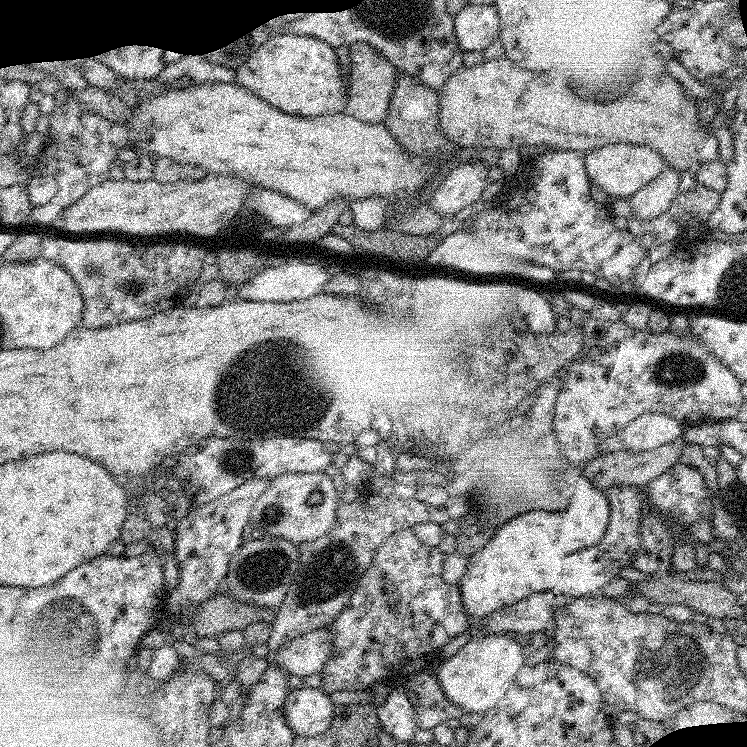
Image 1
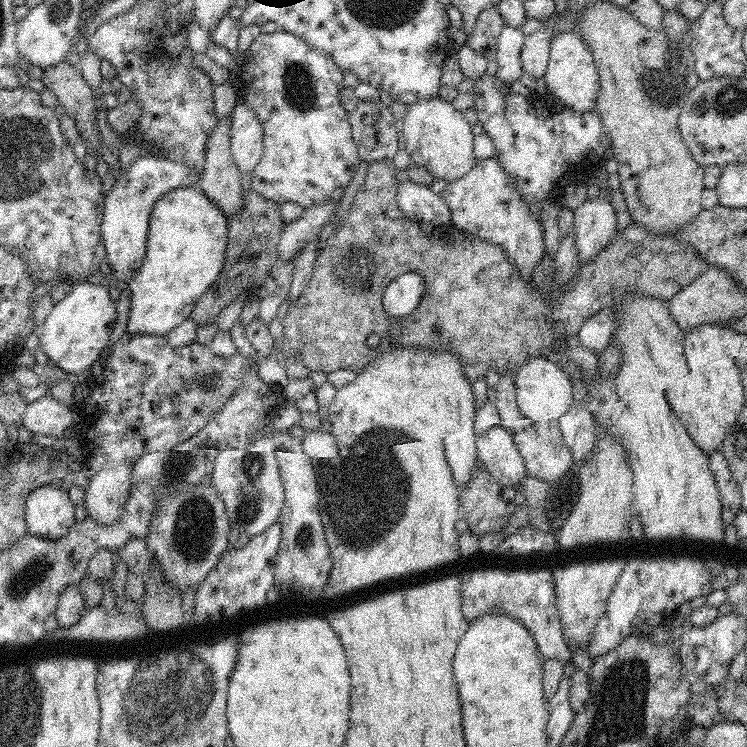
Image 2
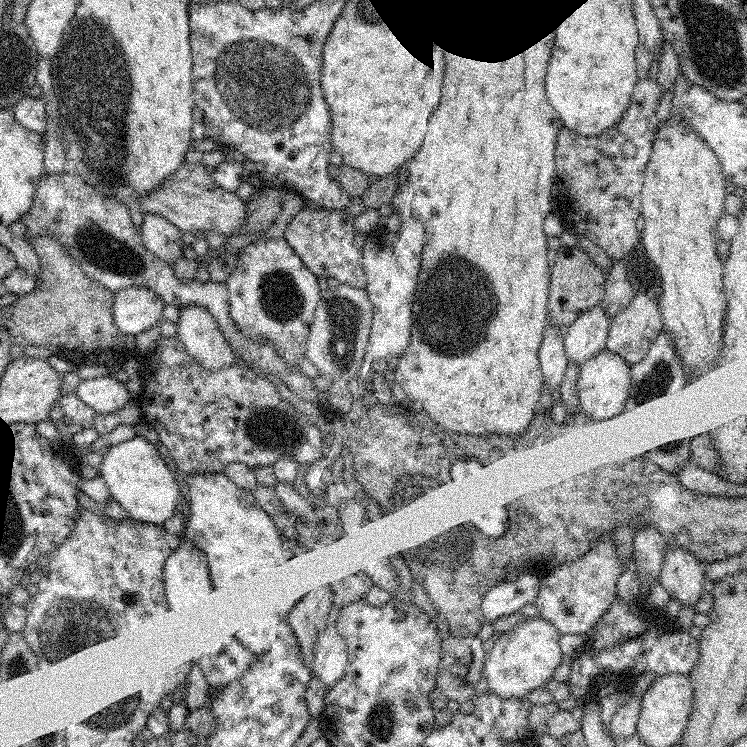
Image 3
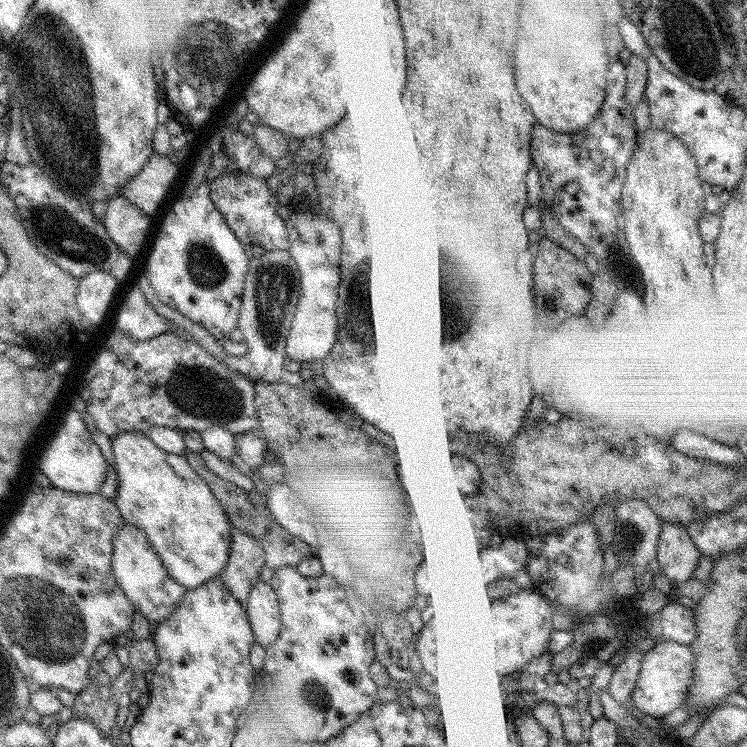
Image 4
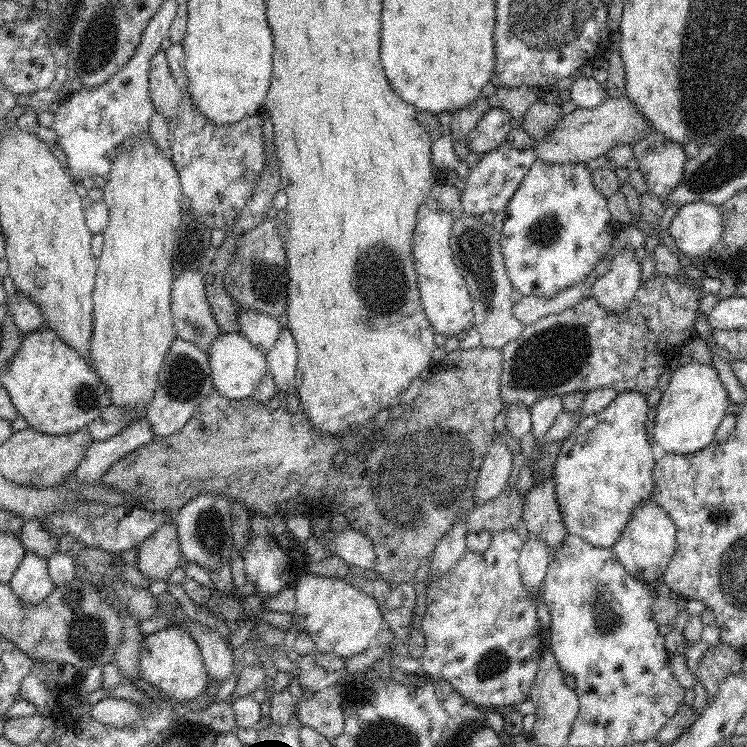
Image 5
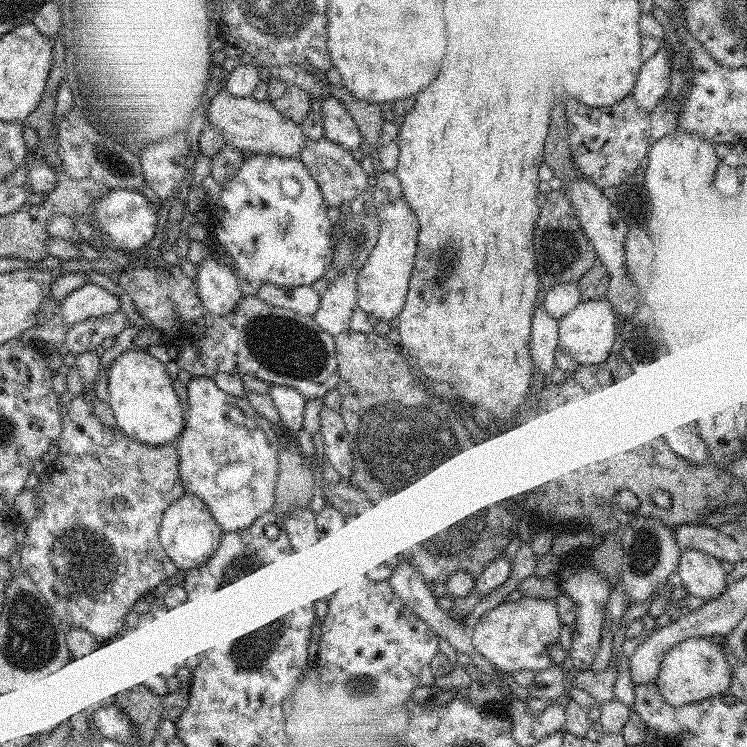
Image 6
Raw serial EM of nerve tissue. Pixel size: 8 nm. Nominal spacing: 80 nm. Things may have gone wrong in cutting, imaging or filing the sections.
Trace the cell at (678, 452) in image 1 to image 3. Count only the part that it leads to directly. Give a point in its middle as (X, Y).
(308, 619)

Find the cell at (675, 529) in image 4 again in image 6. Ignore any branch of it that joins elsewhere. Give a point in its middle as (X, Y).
(700, 574)

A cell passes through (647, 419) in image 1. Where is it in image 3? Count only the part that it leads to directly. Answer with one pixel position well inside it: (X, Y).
(330, 659)

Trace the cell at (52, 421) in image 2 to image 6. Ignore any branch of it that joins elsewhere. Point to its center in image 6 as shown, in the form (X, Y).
(90, 300)

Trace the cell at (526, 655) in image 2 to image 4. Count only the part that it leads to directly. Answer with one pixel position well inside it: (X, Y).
(561, 63)

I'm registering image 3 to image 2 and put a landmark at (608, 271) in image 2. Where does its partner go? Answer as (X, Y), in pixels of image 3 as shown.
(691, 523)

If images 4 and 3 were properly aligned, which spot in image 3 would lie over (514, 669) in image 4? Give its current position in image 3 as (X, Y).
(521, 699)

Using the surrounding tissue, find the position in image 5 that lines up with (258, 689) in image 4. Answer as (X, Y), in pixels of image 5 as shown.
(549, 653)

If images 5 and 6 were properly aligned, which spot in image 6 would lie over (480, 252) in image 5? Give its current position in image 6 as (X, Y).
(351, 240)

